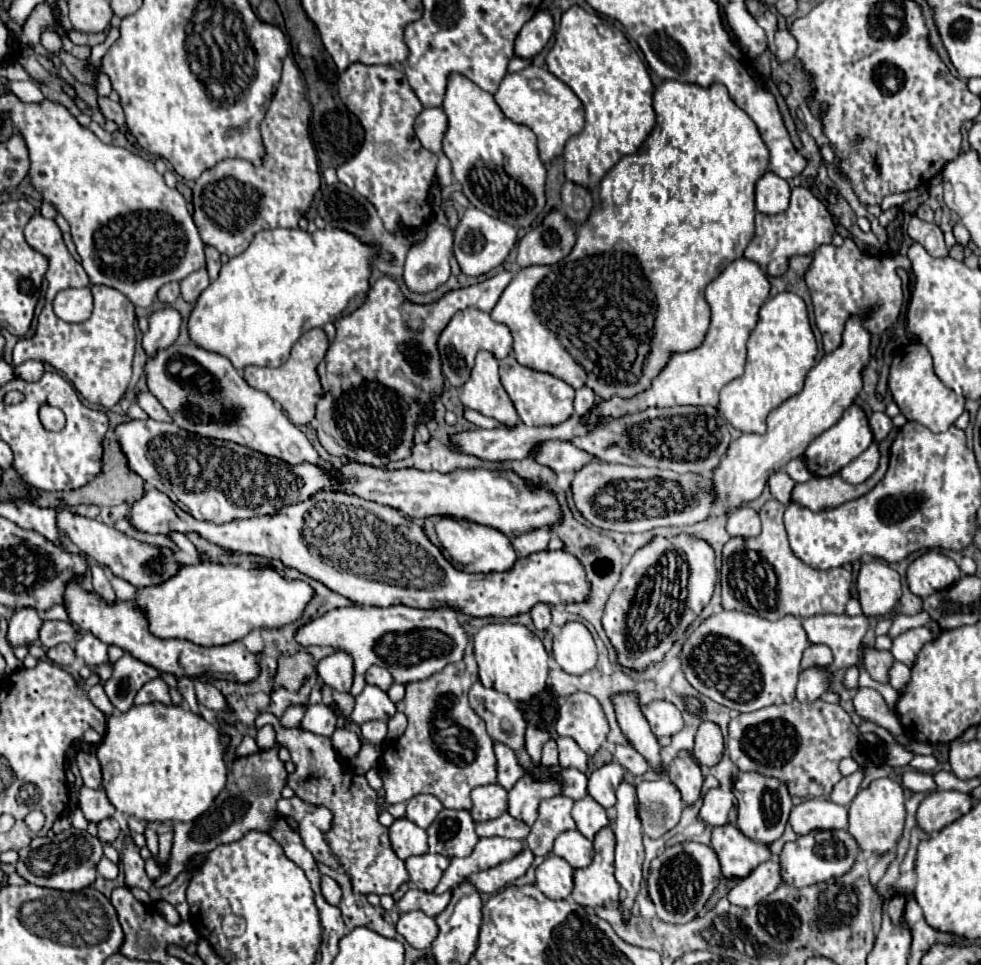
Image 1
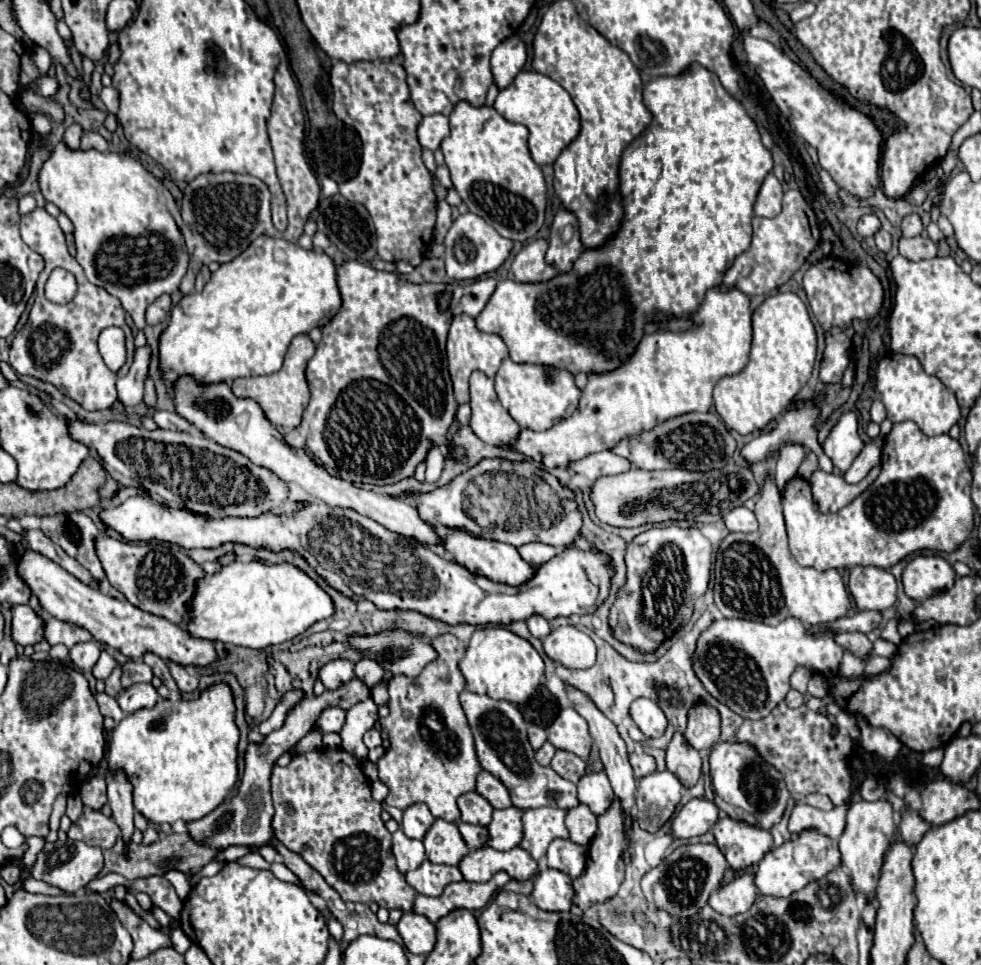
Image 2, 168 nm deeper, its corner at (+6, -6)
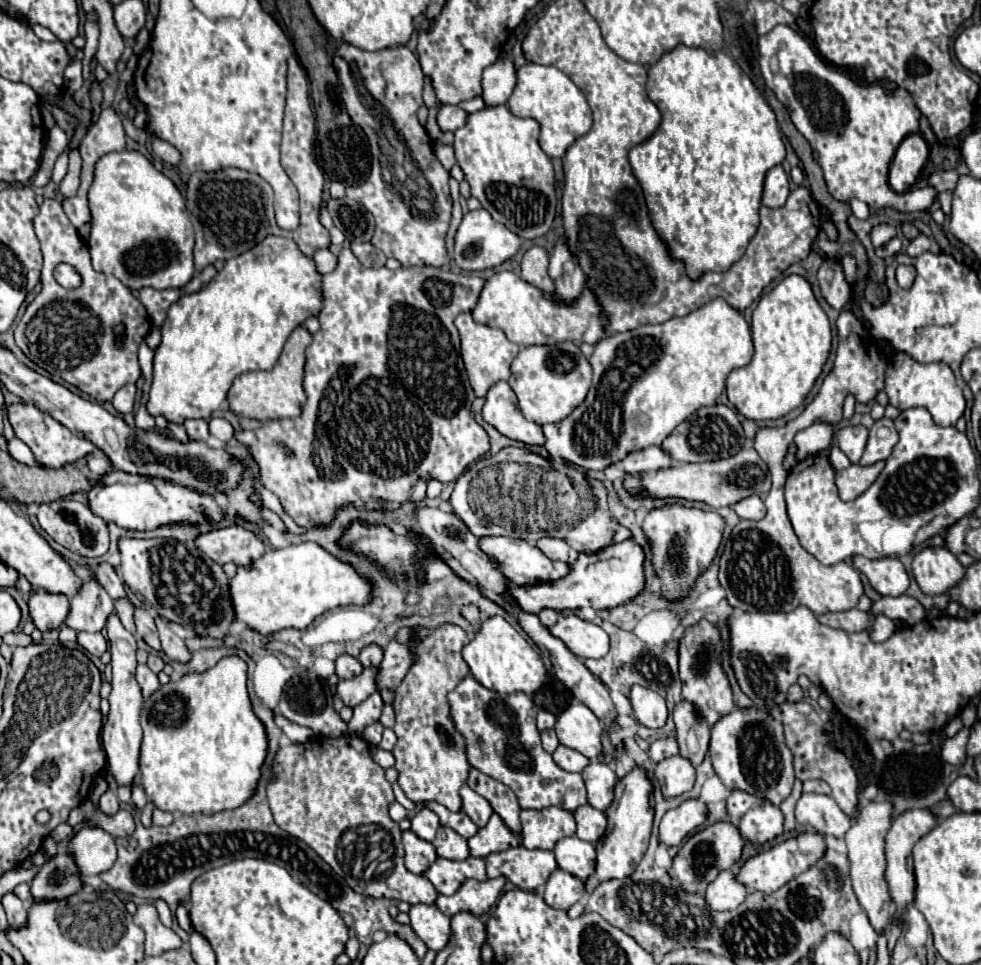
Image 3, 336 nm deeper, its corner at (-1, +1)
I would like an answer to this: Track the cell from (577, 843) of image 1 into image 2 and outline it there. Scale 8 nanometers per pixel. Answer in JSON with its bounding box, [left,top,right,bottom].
[548,840,586,878]

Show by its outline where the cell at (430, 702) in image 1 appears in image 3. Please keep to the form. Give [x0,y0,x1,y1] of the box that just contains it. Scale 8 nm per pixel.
[393,625,469,811]

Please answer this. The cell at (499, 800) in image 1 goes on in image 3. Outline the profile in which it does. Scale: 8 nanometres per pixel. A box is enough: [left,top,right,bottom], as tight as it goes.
[461,785,493,827]

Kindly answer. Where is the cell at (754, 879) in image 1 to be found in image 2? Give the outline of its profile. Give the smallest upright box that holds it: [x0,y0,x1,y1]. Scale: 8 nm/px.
[708,874,758,914]

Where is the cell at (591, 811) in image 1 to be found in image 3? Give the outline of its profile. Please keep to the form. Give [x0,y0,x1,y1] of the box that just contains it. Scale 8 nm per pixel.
[573,803,607,845]

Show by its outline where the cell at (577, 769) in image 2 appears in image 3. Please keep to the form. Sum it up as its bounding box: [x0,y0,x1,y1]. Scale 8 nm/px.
[553,745,589,773]

